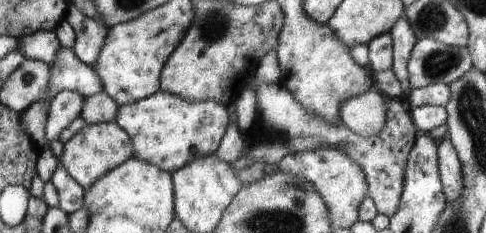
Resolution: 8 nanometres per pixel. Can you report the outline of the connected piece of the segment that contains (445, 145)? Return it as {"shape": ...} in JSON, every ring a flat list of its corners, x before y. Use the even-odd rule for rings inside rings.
{"shape":[[447,137,437,145,437,161,444,194,449,202,456,200,462,190,461,162]]}

